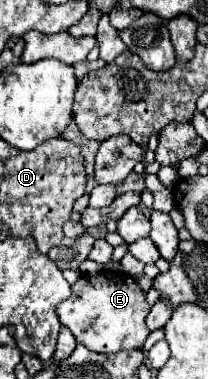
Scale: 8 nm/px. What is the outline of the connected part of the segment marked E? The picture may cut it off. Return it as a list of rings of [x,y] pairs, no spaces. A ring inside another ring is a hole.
[[[103,271],[97,275],[81,275],[77,283],[71,285],[73,293],[69,299],[57,305],[57,315],[63,327],[67,327],[77,343],[85,345],[95,353],[117,353],[123,349],[141,349],[149,331],[145,317],[149,315],[149,305],[145,293],[137,281],[125,273]]]

